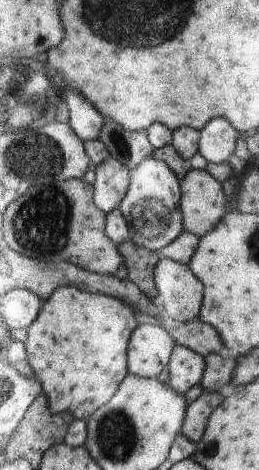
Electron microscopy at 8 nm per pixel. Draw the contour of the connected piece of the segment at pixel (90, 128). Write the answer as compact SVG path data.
M66 87L64 101L69 106L70 125L80 139L85 142L98 138L100 128L103 126L103 116L97 112L95 106L83 96L79 96L77 89Z

